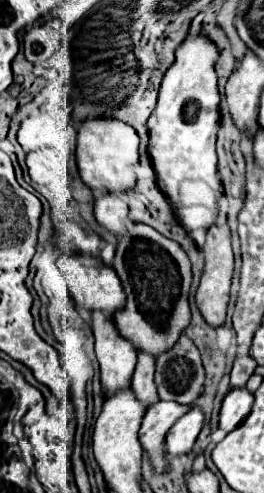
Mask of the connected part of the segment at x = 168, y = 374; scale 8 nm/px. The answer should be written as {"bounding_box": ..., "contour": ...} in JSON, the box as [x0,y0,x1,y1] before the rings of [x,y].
{"bounding_box":[156,334,204,404],"contour":[[[182,334],[178,338],[178,342],[174,344],[174,348],[170,348],[168,352],[162,352],[156,358],[156,386],[158,386],[160,400],[192,404],[200,396],[200,392],[204,388],[204,368],[202,368],[200,352],[188,336]]]}

